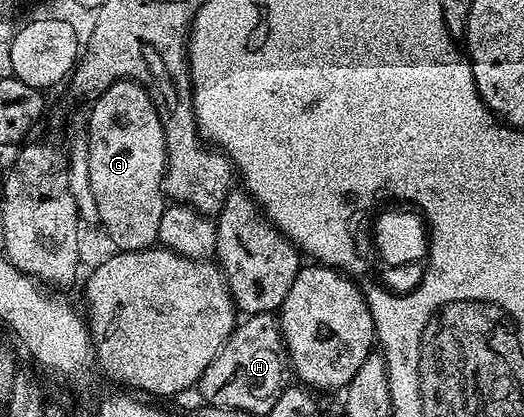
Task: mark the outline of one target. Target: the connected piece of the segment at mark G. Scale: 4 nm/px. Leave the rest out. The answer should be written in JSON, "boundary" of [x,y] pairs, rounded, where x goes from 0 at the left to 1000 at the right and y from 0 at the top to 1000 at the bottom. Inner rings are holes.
{"boundary":[[[240,189],[223,194],[195,223],[187,223],[176,252],[177,264],[166,271],[172,420],[174,453],[187,492],[191,547],[216,576],[223,602],[294,595],[302,585],[303,525],[311,525],[311,506],[319,489],[315,396],[323,386],[323,367],[315,360],[311,295],[303,285],[296,247],[284,235],[279,206]]]}

